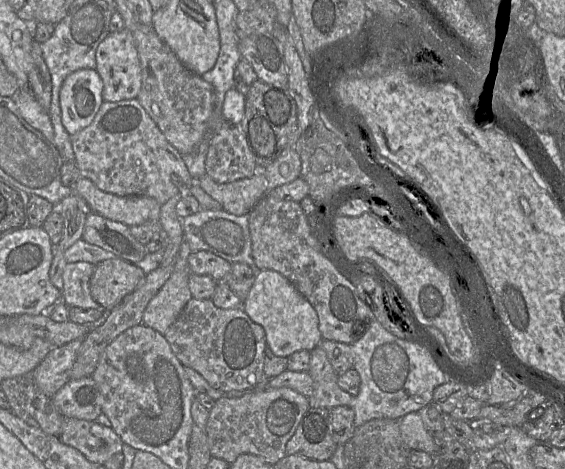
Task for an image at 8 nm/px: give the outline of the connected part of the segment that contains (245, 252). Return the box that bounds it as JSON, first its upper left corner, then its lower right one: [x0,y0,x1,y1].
[180,182,261,273]

